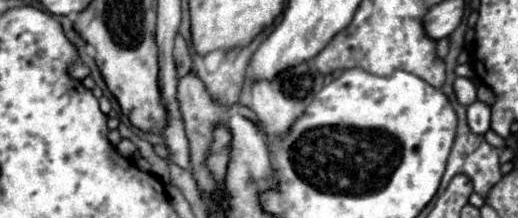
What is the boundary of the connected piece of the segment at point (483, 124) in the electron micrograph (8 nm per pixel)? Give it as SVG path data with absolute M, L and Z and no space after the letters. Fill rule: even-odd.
M474 102L468 106L468 126L474 134L484 136L490 130L490 106L484 102Z

